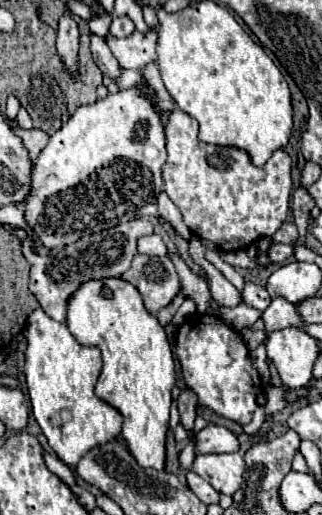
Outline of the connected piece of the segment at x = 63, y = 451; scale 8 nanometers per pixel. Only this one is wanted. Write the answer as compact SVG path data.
M36 308L28 314L24 336L26 336L26 342L28 342L24 374L26 374L26 386L28 386L30 400L32 400L34 416L36 416L36 420L38 420L42 432L44 432L50 448L56 452L56 456L64 464L74 468L78 464L78 460L90 448L102 446L102 444L106 444L114 438L120 438L120 430L122 430L122 414L94 394L96 376L100 376L100 368L102 368L100 350L94 348L94 346L78 344L76 338L70 334L68 326L60 324L56 320L50 320L50 316L46 316L42 308Z

